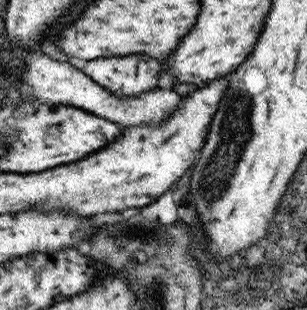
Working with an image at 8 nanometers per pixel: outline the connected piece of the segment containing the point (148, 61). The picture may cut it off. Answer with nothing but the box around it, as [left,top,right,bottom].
[84,54,163,96]

